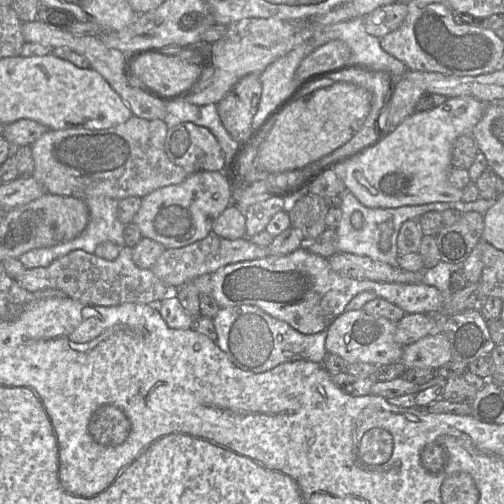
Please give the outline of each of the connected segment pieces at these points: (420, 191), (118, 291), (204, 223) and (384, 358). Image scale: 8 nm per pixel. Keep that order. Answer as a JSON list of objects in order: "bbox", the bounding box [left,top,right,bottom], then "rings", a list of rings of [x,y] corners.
[{"bbox":[329,96,486,208],"rings":[[[470,96],[448,98],[438,107],[414,112],[394,130],[382,134],[364,153],[329,168],[334,168],[346,191],[371,208],[462,201],[462,190],[449,182],[450,171],[455,168],[452,166],[453,144],[458,137],[472,132],[486,105]]]},{"bbox":[15,247,171,306],"rings":[[[123,247],[118,257],[107,261],[83,250],[75,250],[53,261],[47,267],[27,269],[15,278],[28,292],[53,288],[64,291],[67,296],[84,304],[114,306],[124,303],[157,305],[171,293],[150,269],[140,269],[132,259],[132,248]]]},{"bbox":[133,171,233,249],"rings":[[[199,171],[190,174],[182,183],[159,188],[141,198],[141,207],[133,218],[143,238],[154,240],[168,249],[183,248],[208,236],[214,221],[233,203],[233,192],[224,172]]]},{"bbox":[326,309,404,366],"rings":[[[363,309],[344,311],[326,330],[326,352],[338,355],[348,364],[362,362],[380,366],[396,363],[401,360],[404,348],[394,341],[396,324]]]}]

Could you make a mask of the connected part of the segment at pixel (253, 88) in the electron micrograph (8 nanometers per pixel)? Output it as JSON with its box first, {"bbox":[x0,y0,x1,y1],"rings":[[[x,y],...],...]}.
{"bbox":[217,74,261,143],"rings":[[[249,74],[217,103],[221,122],[237,143],[245,139],[253,128],[252,120],[258,111],[261,94],[260,75]]]}

